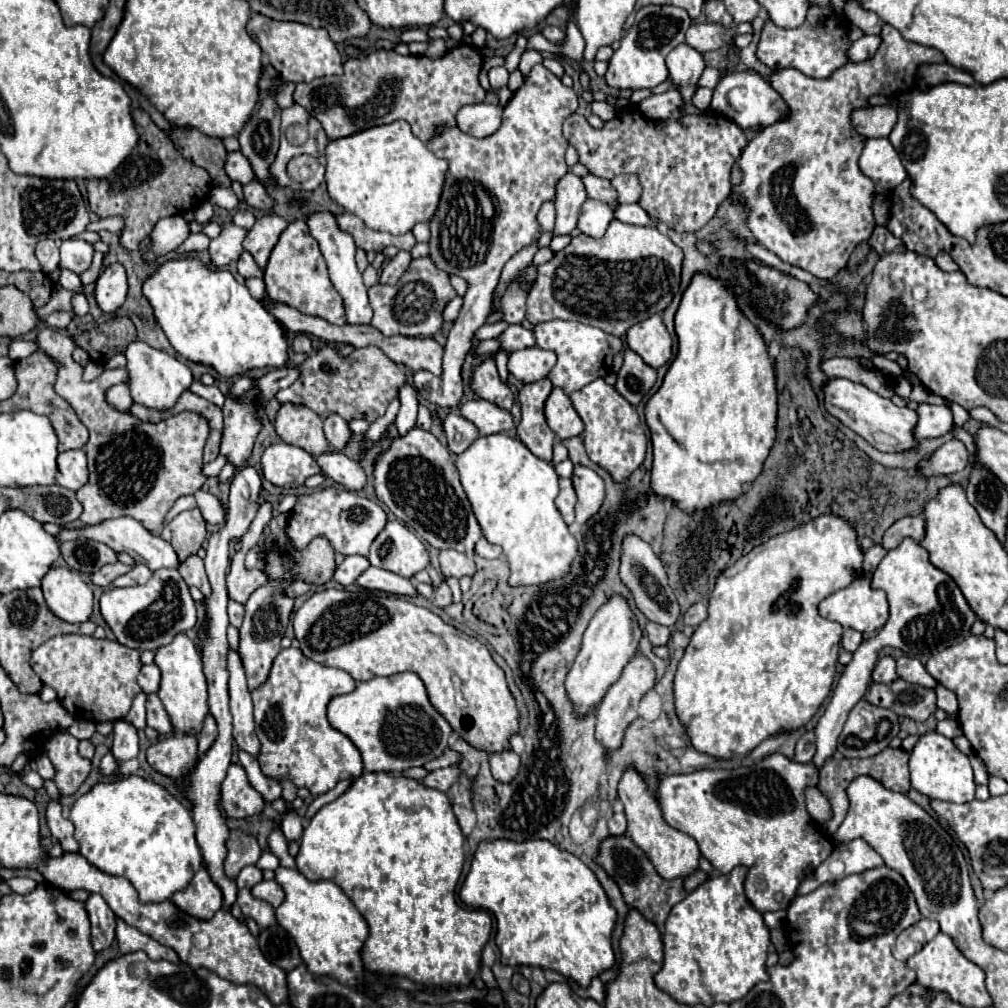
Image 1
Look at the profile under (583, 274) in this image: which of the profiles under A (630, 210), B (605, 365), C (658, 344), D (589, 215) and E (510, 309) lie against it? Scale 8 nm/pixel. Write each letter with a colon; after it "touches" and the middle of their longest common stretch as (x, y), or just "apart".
A: touches (636, 225)
B: touches (582, 323)
C: touches (640, 321)
D: touches (597, 237)
E: touches (525, 305)

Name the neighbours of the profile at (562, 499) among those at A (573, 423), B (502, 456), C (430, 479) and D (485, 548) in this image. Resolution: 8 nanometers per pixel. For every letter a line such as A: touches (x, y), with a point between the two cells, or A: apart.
A: apart
B: touches (556, 506)
C: apart
D: apart

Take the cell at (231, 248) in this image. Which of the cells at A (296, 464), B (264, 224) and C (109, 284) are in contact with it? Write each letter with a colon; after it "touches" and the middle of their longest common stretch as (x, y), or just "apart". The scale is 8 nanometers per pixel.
A: apart
B: touches (243, 241)
C: apart

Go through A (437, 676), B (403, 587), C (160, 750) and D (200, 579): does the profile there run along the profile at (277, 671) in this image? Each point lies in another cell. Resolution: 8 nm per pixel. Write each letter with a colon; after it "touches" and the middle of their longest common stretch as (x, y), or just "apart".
A: touches (325, 665)
B: apart
C: apart
D: apart

